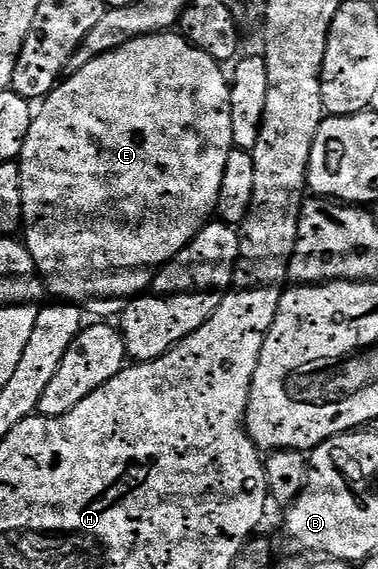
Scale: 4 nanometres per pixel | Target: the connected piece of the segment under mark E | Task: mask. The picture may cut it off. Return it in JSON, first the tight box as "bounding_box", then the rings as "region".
{"bounding_box":[16,31,234,318],"region":[[[177,31],[157,32],[136,38],[108,54],[100,54],[100,58],[92,58],[88,66],[78,72],[70,72],[37,105],[30,122],[28,138],[24,138],[24,146],[16,163],[22,183],[22,223],[26,232],[24,243],[34,260],[45,291],[54,295],[51,297],[67,304],[77,304],[89,315],[91,312],[94,318],[117,317],[129,301],[150,287],[159,267],[173,260],[176,254],[180,254],[180,250],[184,250],[184,246],[191,244],[194,235],[206,227],[215,215],[224,166],[228,162],[228,154],[234,148],[230,82],[227,73],[222,73],[222,68],[219,61],[204,54],[204,50],[194,44],[189,44]]]}

